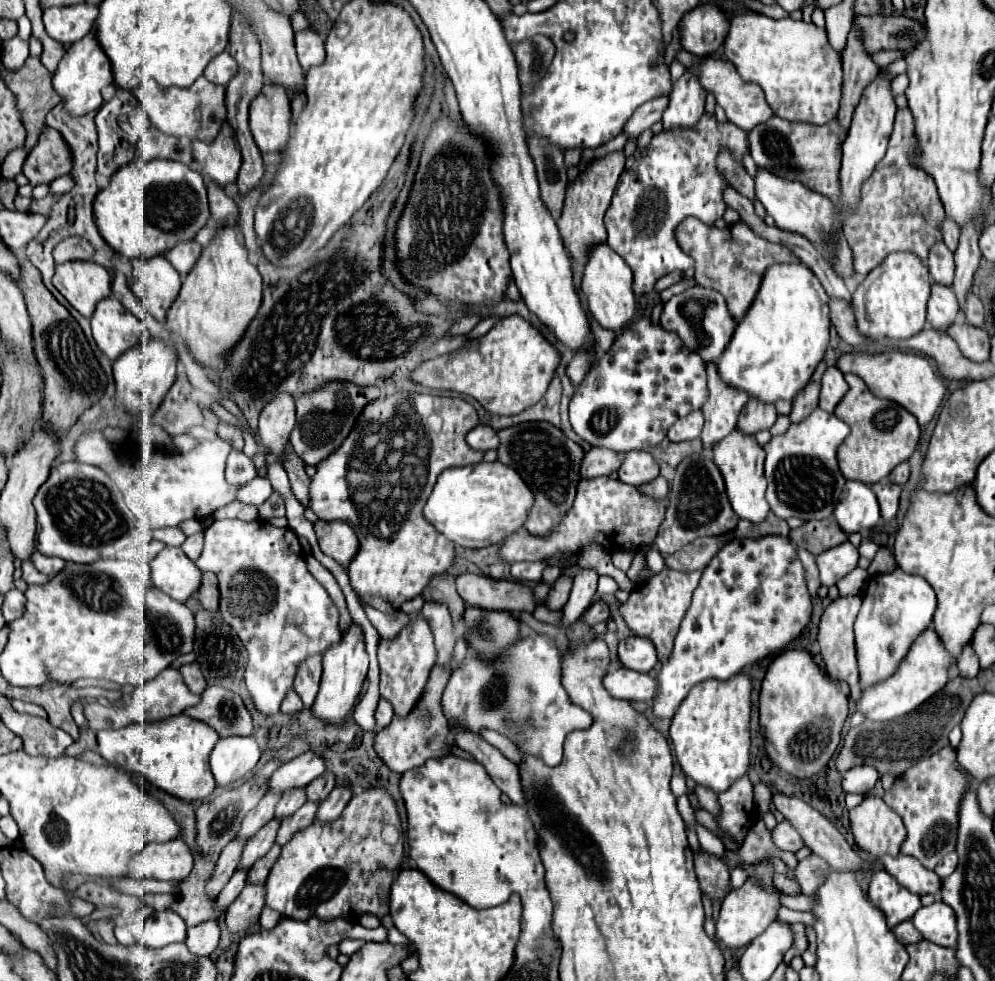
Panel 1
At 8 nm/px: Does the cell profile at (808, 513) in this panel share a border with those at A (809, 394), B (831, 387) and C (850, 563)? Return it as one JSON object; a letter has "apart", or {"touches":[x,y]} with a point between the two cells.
{"A":{"touches":[805,418]},"B":{"touches":[825,410]},"C":"apart"}

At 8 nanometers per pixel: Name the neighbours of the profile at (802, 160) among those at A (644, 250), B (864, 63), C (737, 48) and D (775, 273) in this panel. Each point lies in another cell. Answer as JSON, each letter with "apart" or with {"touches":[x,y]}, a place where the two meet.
{"A":{"touches":[748,142]},"B":{"touches":[839,124]},"C":{"touches":[804,121]},"D":"apart"}

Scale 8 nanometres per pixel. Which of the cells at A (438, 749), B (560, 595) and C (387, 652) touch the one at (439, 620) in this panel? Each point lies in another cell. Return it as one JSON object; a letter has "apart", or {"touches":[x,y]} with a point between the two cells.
{"A":{"touches":[442,665]},"B":"apart","C":{"touches":[432,636]}}

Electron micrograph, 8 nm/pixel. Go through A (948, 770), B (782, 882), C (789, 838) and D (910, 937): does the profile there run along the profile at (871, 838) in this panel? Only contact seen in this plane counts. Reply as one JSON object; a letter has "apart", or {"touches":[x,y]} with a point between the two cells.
{"A":{"touches":[899,817]},"B":"apart","C":"apart","D":"apart"}

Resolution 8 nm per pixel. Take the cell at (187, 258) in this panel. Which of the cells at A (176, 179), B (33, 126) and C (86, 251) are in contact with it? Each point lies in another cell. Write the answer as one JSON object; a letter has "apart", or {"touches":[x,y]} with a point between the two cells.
{"A":{"touches":[177,244]},"B":"apart","C":"apart"}

